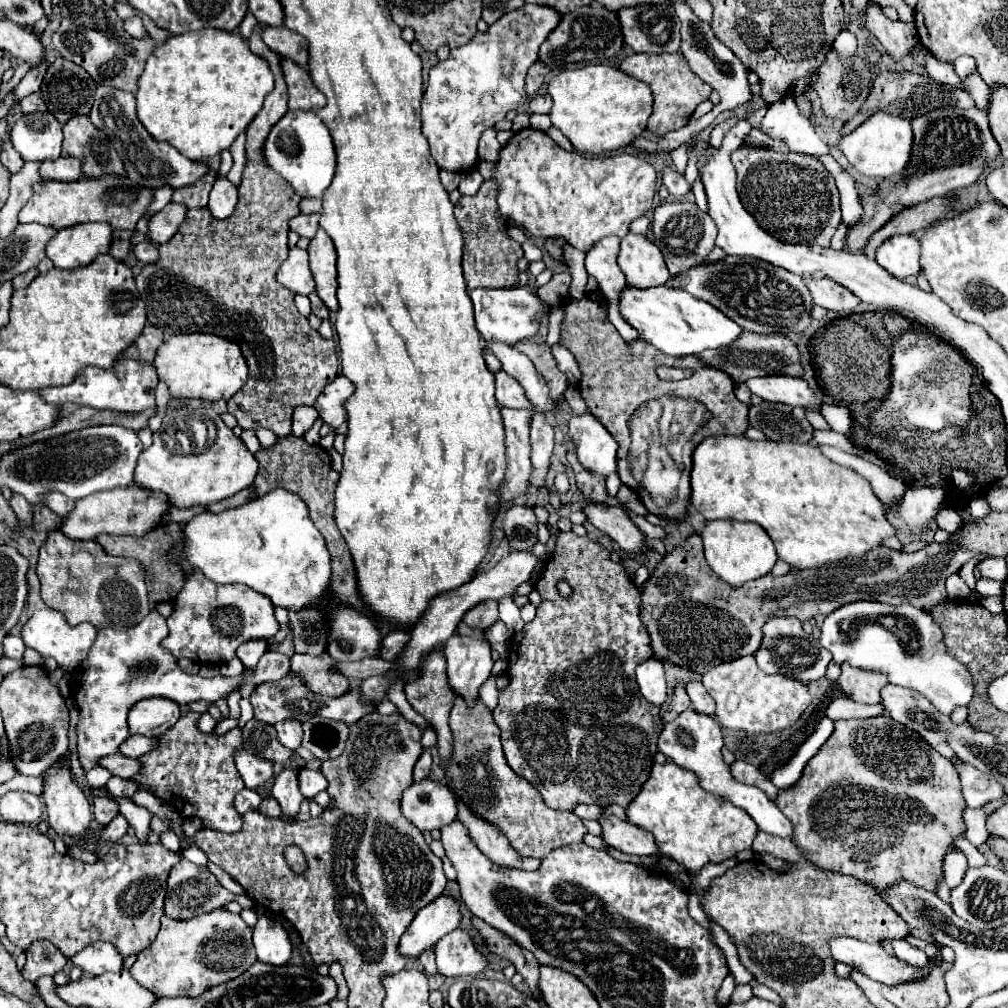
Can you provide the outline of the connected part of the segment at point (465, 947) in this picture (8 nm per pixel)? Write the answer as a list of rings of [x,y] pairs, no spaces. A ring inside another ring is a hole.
[[[455,929],[439,939],[435,945],[435,957],[437,969],[445,977],[477,975],[487,969],[485,957],[477,951],[473,939],[461,929]]]

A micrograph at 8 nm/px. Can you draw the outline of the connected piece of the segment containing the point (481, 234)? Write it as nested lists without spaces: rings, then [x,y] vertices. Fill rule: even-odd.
[[[483,181],[481,189],[473,197],[461,197],[455,205],[455,217],[463,227],[465,251],[463,251],[463,273],[467,281],[467,289],[473,291],[477,287],[485,289],[509,289],[519,285],[519,269],[517,261],[523,257],[523,249],[517,241],[509,239],[505,233],[505,223],[497,219],[497,181]]]

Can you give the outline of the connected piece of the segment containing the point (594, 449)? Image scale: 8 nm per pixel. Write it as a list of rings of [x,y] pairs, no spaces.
[[[585,411],[583,415],[573,415],[569,421],[569,437],[585,469],[603,477],[617,469],[617,441],[593,413]]]

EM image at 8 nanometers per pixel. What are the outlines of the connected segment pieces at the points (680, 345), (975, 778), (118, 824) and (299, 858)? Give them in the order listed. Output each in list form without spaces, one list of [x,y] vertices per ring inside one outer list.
[[[625,287],[619,295],[621,317],[639,331],[639,335],[657,347],[665,355],[685,357],[701,353],[703,349],[717,349],[731,345],[739,335],[741,327],[733,323],[727,315],[715,309],[711,303],[695,299],[683,289],[673,287],[653,287],[653,289],[633,289]]]
[[[963,763],[959,771],[961,777],[961,787],[963,787],[963,797],[967,801],[967,807],[983,807],[989,801],[995,799],[1003,799],[1005,791],[1001,789],[1001,783],[993,781],[993,777],[989,777],[987,773],[981,773],[977,769],[973,769],[971,765]]]
[[[117,815],[101,833],[97,847],[103,847],[105,843],[115,843],[117,839],[121,839],[127,833],[127,819],[123,815]]]
[[[295,847],[285,849],[285,859],[289,861],[289,865],[291,865],[293,871],[297,871],[297,873],[305,871],[305,857],[303,857],[301,849],[295,849]]]

